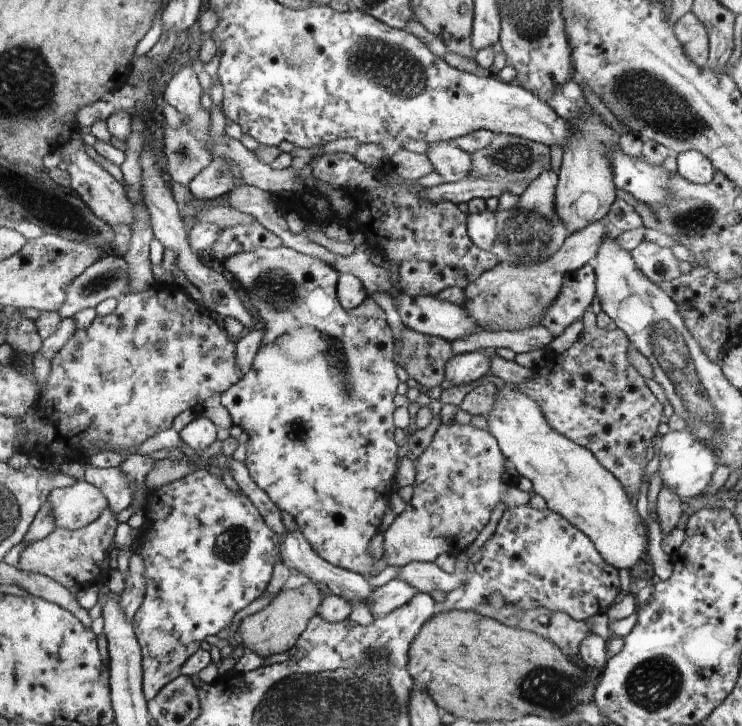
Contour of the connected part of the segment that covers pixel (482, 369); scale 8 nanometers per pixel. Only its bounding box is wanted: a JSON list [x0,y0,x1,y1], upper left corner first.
[446,350,492,389]

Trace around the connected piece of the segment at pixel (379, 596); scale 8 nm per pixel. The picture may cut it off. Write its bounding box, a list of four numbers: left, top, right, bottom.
[369,578,418,618]

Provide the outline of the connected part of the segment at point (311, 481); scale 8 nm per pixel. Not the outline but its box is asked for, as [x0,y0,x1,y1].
[222,245,404,578]

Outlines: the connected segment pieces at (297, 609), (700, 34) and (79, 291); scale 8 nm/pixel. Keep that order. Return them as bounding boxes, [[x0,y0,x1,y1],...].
[[237,580,322,657],[674,12,710,67],[61,256,131,317]]

